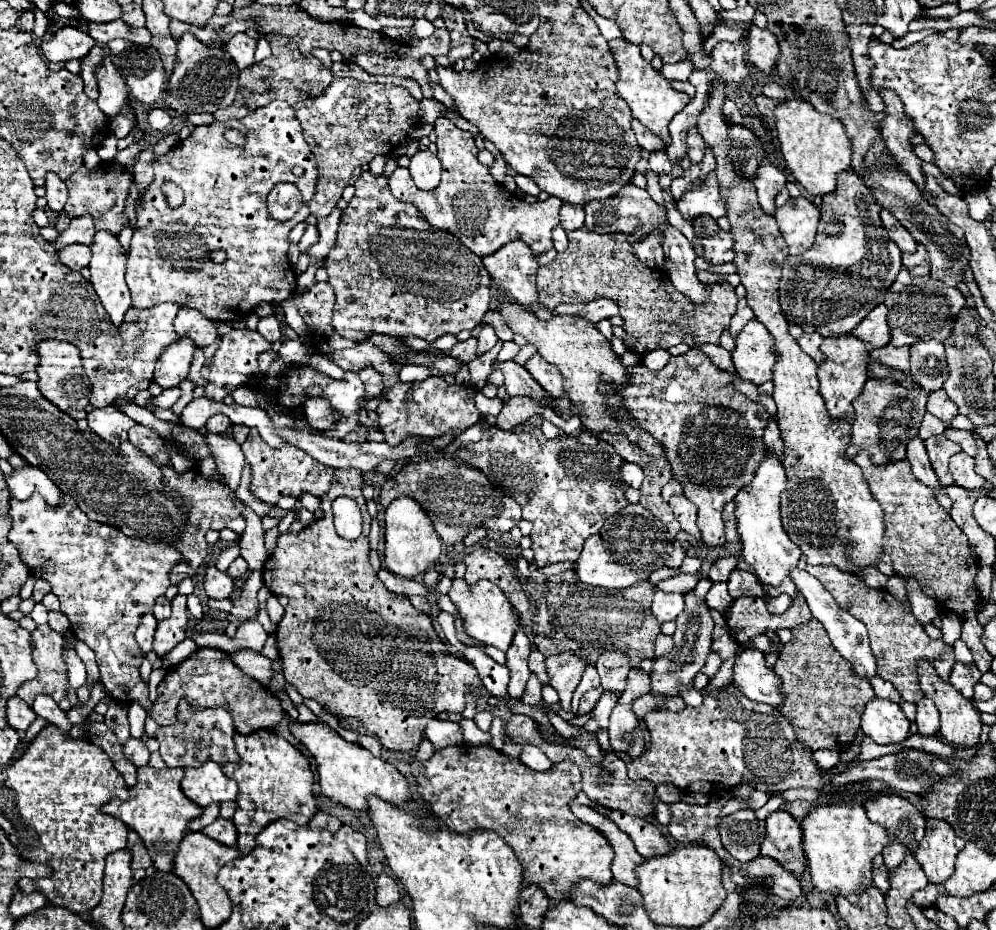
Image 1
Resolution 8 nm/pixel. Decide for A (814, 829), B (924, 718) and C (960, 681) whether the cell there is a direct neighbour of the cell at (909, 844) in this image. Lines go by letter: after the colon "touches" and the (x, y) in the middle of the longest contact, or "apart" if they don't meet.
A: touches (877, 823)
B: apart
C: apart

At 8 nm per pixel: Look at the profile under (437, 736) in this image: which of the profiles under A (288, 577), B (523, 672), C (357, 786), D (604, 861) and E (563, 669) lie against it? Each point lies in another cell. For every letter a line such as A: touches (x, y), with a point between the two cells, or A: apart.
A: touches (427, 724)
B: apart
C: apart
D: touches (448, 746)
E: apart

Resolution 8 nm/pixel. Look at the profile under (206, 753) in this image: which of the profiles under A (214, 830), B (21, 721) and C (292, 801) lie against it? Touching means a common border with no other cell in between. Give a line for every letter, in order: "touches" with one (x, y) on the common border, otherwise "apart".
A: apart
B: apart
C: touches (235, 751)

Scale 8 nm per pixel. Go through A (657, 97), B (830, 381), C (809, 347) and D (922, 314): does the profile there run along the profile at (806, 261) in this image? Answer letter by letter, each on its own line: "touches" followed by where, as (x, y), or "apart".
A: apart
B: touches (837, 335)
C: touches (815, 331)
D: touches (891, 284)

